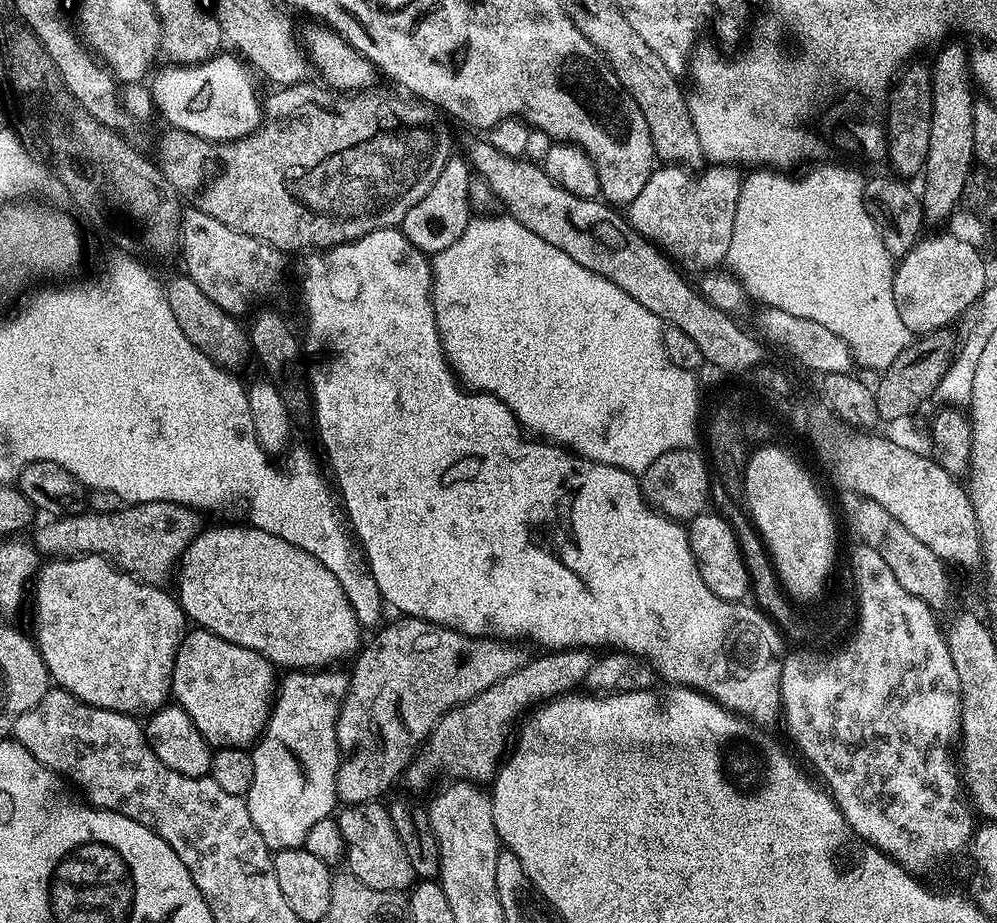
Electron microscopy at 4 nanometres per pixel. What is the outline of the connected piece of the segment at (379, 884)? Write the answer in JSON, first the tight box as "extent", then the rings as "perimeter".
{"extent":[338,800,417,893],"perimeter":[[[371,800],[365,804],[349,804],[338,812],[338,823],[344,839],[344,860],[347,871],[351,872],[358,882],[370,886],[370,890],[386,890],[403,893],[417,883],[414,866],[406,859],[406,850],[402,850],[402,842],[398,842],[398,830],[394,830],[394,822],[390,818],[387,807],[383,803]]]}

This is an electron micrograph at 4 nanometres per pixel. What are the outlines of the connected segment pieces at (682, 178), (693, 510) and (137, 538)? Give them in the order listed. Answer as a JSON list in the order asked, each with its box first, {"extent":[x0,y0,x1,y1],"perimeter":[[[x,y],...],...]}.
[{"extent":[626,164,742,269],"perimeter":[[[712,164],[699,174],[679,166],[657,167],[638,198],[627,205],[626,219],[635,232],[651,240],[677,265],[685,269],[719,269],[716,267],[728,259],[730,238],[734,235],[734,210],[738,210],[742,179],[736,172],[739,171],[730,164]]]},{"extent":[638,448,710,522],"perimeter":[[[675,448],[666,454],[658,454],[658,458],[654,458],[654,462],[638,476],[640,492],[648,507],[677,522],[690,522],[705,511],[710,504],[710,464],[703,458],[692,448]]]},{"extent":[34,502,201,586],"perimeter":[[[174,502],[130,504],[116,512],[80,510],[49,519],[52,520],[49,524],[37,530],[34,547],[48,558],[103,556],[120,571],[135,576],[144,584],[164,586],[171,576],[173,579],[180,557],[198,534],[201,525],[196,516],[199,516],[197,509]]]}]

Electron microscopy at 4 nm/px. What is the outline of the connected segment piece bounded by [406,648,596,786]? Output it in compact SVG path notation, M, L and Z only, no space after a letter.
M587 648L548 650L540 655L544 656L530 661L529 664L521 663L472 700L458 704L444 713L428 737L426 747L413 759L406 776L416 784L424 784L435 772L444 768L445 774L452 776L448 778L453 781L466 780L477 786L491 781L499 772L509 751L510 741L517 731L521 717L557 696L571 693L575 684L583 685L590 674L590 666L594 666L596 661L596 656Z

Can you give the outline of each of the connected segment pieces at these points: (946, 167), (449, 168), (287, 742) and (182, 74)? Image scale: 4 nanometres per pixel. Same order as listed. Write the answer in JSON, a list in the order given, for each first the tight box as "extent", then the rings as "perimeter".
[{"extent":[919,43,974,225],"perimeter":[[[947,43],[941,47],[932,73],[932,117],[930,118],[930,150],[922,173],[924,192],[919,193],[924,206],[924,219],[929,225],[940,224],[962,198],[966,178],[974,170],[974,81],[970,75],[970,54],[960,44]]]},{"extent":[402,158,473,254],"perimeter":[[[453,158],[446,162],[442,174],[434,178],[434,186],[426,190],[426,194],[410,210],[406,210],[406,218],[402,225],[404,237],[408,239],[419,252],[435,254],[446,250],[462,238],[462,230],[466,230],[472,207],[468,198],[470,196],[470,182],[473,173],[467,159]]]},{"extent":[246,670,349,850],"perimeter":[[[336,670],[289,671],[281,684],[279,681],[268,725],[251,749],[254,782],[250,782],[246,799],[250,818],[254,818],[254,826],[269,850],[303,848],[306,834],[310,834],[316,823],[329,819],[337,811],[336,771],[340,765],[340,747],[336,741],[336,719],[349,689],[348,676],[332,671]]]},{"extent":[151,54,262,139],"perimeter":[[[217,54],[195,66],[165,67],[165,72],[151,82],[155,107],[171,127],[208,139],[236,139],[259,124],[262,100],[256,97],[256,88],[248,77],[249,69],[235,55],[224,55]]]}]

